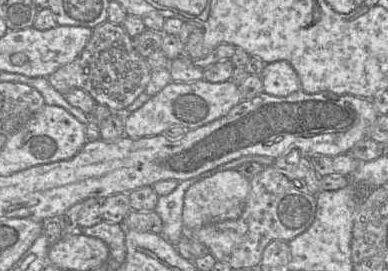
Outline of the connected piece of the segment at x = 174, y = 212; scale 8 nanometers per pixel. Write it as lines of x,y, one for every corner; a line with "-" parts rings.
247,155
236,160
218,166
217,168
202,173
201,175
179,182
179,185
170,194
159,196
158,203
155,207
155,212
160,216
163,228
161,235
164,236
172,245
177,247
184,232
185,226
183,223
183,207
186,191
195,183
211,177
216,173
236,169
239,166
254,162
254,159
260,155

